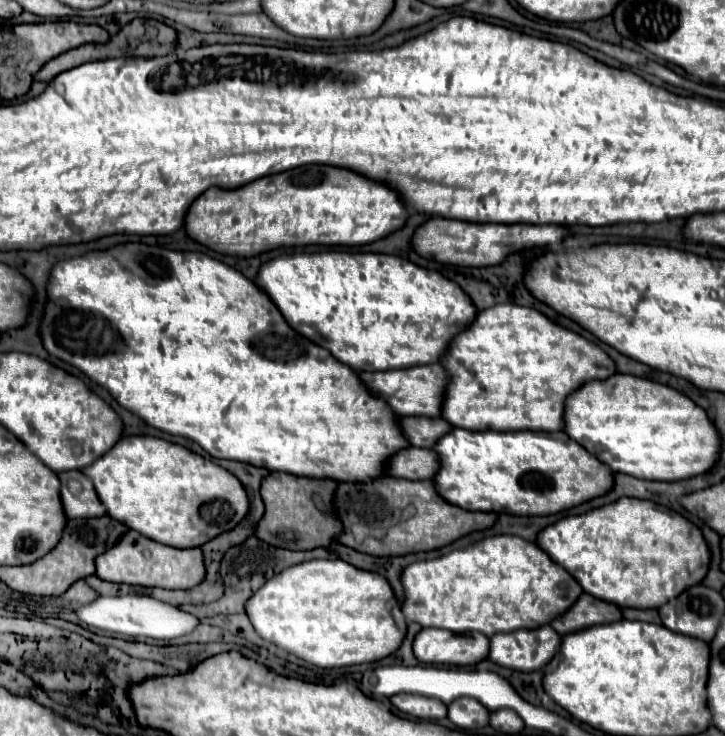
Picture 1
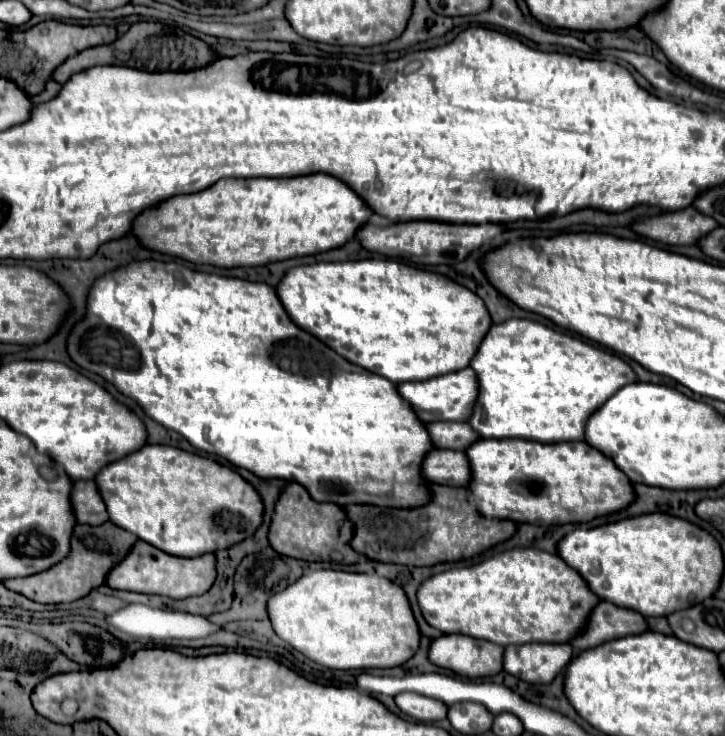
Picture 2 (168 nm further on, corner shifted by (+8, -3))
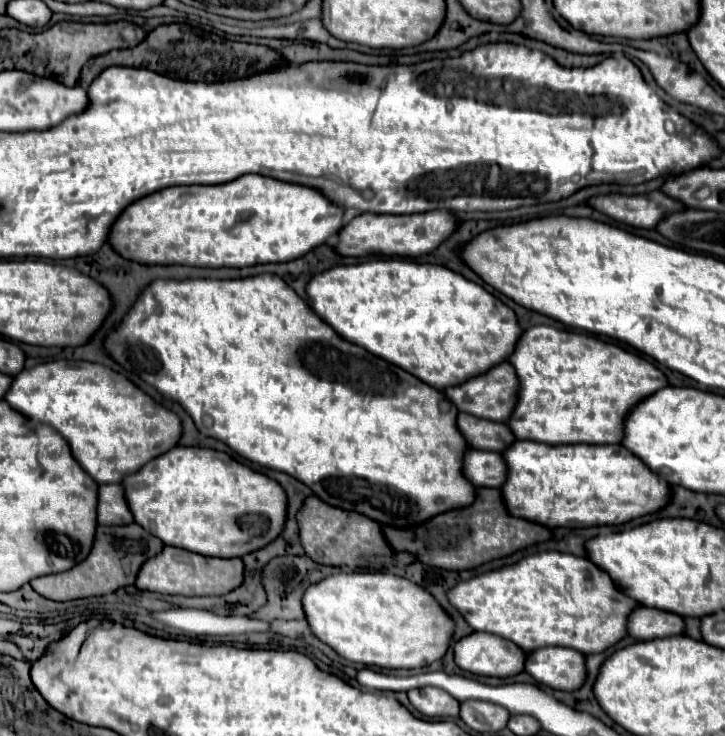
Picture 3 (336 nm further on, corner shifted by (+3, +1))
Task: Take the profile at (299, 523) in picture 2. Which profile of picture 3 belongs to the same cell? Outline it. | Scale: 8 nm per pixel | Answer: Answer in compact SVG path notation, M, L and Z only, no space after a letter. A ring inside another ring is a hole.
M311 496L305 500L303 510L299 512L299 532L301 532L301 544L309 558L315 562L323 562L327 566L335 568L363 568L363 570L387 570L393 566L407 566L415 562L415 556L409 552L393 552L393 548L383 540L381 526L359 514L359 512L343 512L341 508L329 506L327 502L319 500L317 496ZM343 516L345 516L345 530L343 530Z

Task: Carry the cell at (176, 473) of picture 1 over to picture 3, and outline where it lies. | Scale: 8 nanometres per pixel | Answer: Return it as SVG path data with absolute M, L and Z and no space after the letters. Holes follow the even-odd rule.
M177 446L145 464L139 472L131 474L129 480L123 480L123 488L137 524L169 546L199 552L203 556L241 558L251 554L275 540L287 522L287 494L279 482L211 448Z

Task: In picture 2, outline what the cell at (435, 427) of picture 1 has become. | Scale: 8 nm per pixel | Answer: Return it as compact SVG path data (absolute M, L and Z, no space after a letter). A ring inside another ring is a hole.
M434 422L426 424L434 448L446 450L466 450L480 436L466 422Z

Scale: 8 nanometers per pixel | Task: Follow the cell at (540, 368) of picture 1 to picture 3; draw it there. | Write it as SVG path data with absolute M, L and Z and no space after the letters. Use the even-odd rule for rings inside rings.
M533 326L525 330L509 362L517 370L521 392L519 404L507 426L519 440L535 440L543 444L621 444L623 424L631 408L655 390L669 386L665 374L643 356L631 354L621 346L591 334L557 330L551 326Z

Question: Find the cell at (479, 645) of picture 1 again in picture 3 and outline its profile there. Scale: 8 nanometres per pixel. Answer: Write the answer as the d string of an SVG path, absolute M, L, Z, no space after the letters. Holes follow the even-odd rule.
M473 632L455 644L455 662L473 674L507 678L521 674L527 652L511 640L487 632Z

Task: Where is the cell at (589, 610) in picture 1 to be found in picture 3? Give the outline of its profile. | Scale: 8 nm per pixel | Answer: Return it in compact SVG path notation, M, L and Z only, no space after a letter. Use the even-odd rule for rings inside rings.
M639 606L629 616L629 636L637 640L653 640L685 634L685 622L679 614Z

